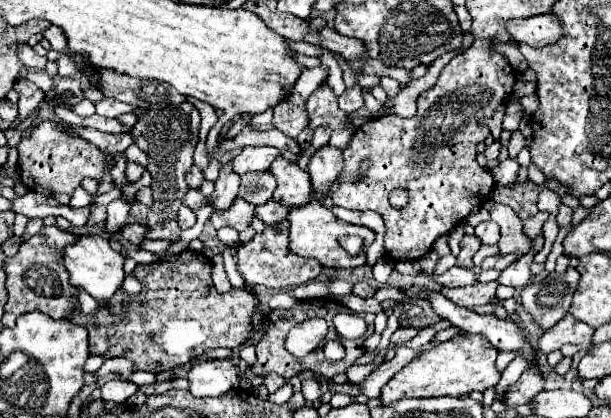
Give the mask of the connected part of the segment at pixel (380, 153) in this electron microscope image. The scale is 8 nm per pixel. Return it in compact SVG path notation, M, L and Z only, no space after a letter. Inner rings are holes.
M476 39L470 49L454 57L442 69L436 85L418 97L418 113L412 119L402 119L398 115L372 117L356 129L356 135L344 149L344 169L340 173L342 181L338 191L330 195L332 203L350 211L376 211L382 215L386 225L384 249L396 261L416 261L426 255L438 237L462 223L466 215L474 207L482 205L494 189L492 175L484 167L476 165L476 145L490 135L490 129L484 127L482 121L492 117L496 107L512 95L516 75L508 59L500 53L492 53L490 49L490 41ZM364 161L370 161L370 165L362 173ZM396 189L404 189L408 193L408 203L402 209L392 207L388 201L390 193Z

